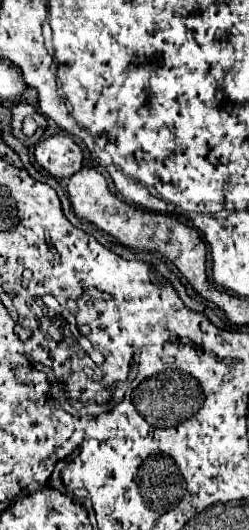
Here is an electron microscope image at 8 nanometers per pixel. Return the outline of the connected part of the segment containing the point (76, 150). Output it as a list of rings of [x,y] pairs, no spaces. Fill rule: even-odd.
[[[57,134],[35,146],[35,162],[55,178],[69,178],[81,168],[83,152],[69,136]]]

